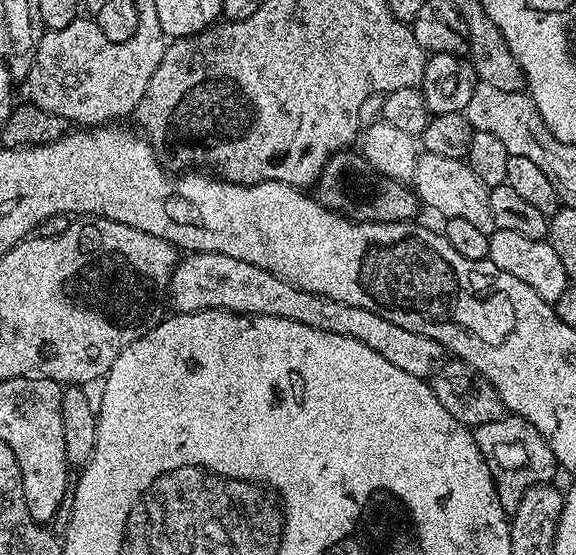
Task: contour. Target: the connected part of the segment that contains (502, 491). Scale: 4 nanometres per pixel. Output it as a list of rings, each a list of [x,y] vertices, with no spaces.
[[[504,416],[501,420],[493,420],[489,424],[474,427],[475,443],[481,456],[489,464],[491,475],[497,488],[497,496],[501,508],[514,512],[521,496],[529,492],[529,488],[550,483],[557,471],[557,463],[549,444],[523,418]]]

